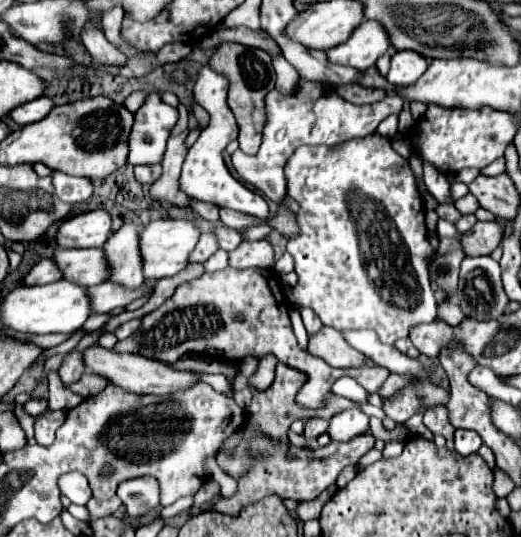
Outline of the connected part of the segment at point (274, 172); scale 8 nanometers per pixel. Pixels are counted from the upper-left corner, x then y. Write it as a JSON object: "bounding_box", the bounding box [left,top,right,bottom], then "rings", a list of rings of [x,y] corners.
{"bounding_box":[232,81,400,203],"rings":[[[300,81],[298,89],[282,95],[276,89],[268,93],[268,121],[264,127],[264,141],[258,155],[246,155],[240,149],[232,153],[232,165],[240,179],[262,191],[268,199],[280,203],[286,195],[284,165],[300,145],[338,145],[354,137],[366,137],[376,131],[382,119],[400,113],[400,97],[385,97],[372,105],[354,105],[338,97],[328,85]]]}

